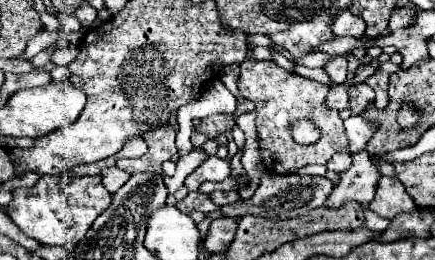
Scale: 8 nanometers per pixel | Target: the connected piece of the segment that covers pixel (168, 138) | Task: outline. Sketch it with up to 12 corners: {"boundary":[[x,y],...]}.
{"boundary":[[162,125],[146,135],[140,159],[118,159],[128,173],[162,173],[176,153],[176,133]]}

